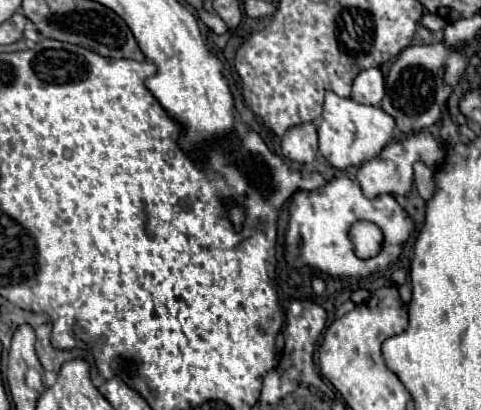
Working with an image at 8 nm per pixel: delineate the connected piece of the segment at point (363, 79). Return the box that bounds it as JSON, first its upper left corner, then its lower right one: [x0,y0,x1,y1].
[352,69,384,105]

